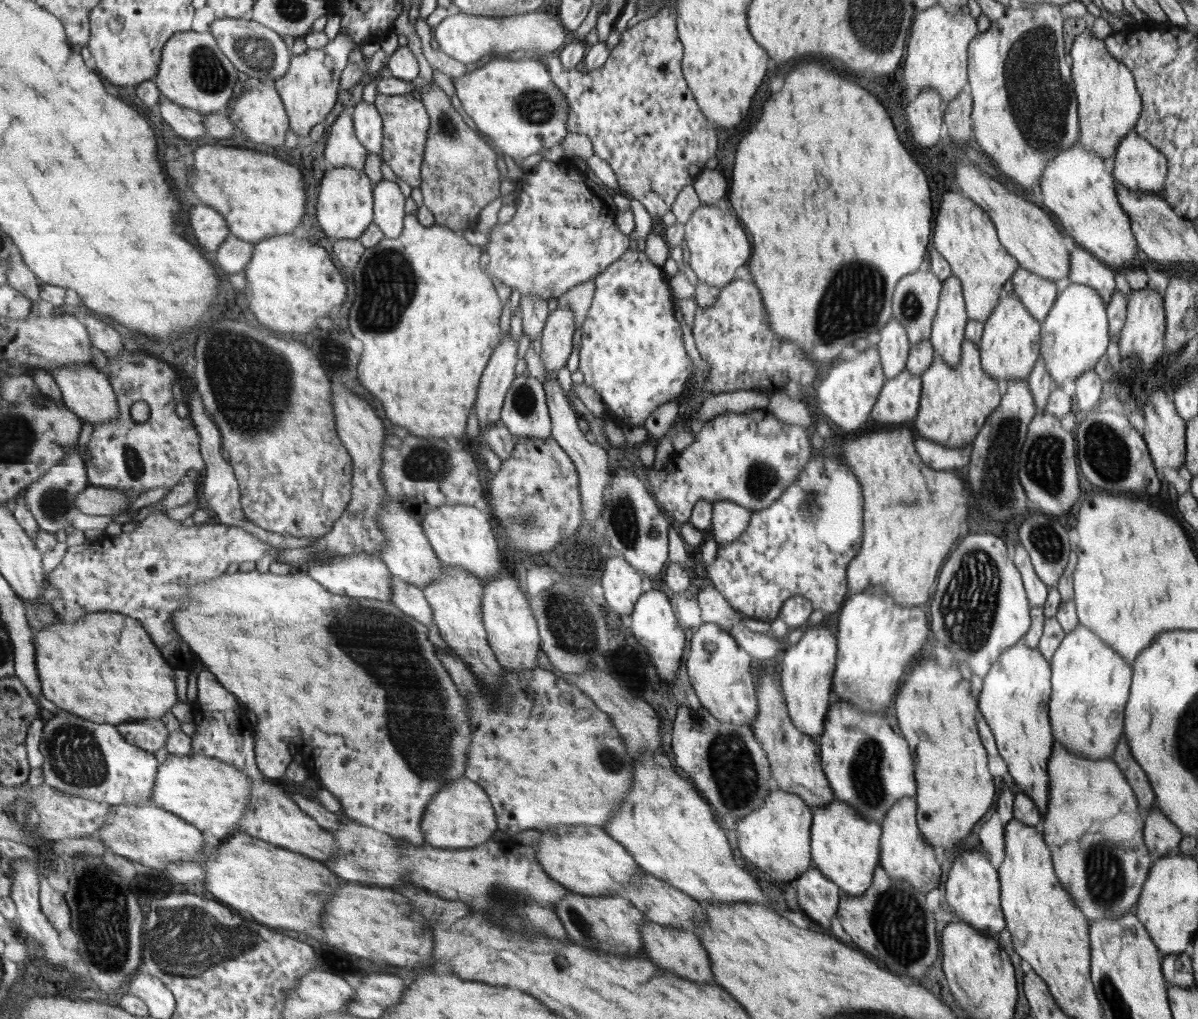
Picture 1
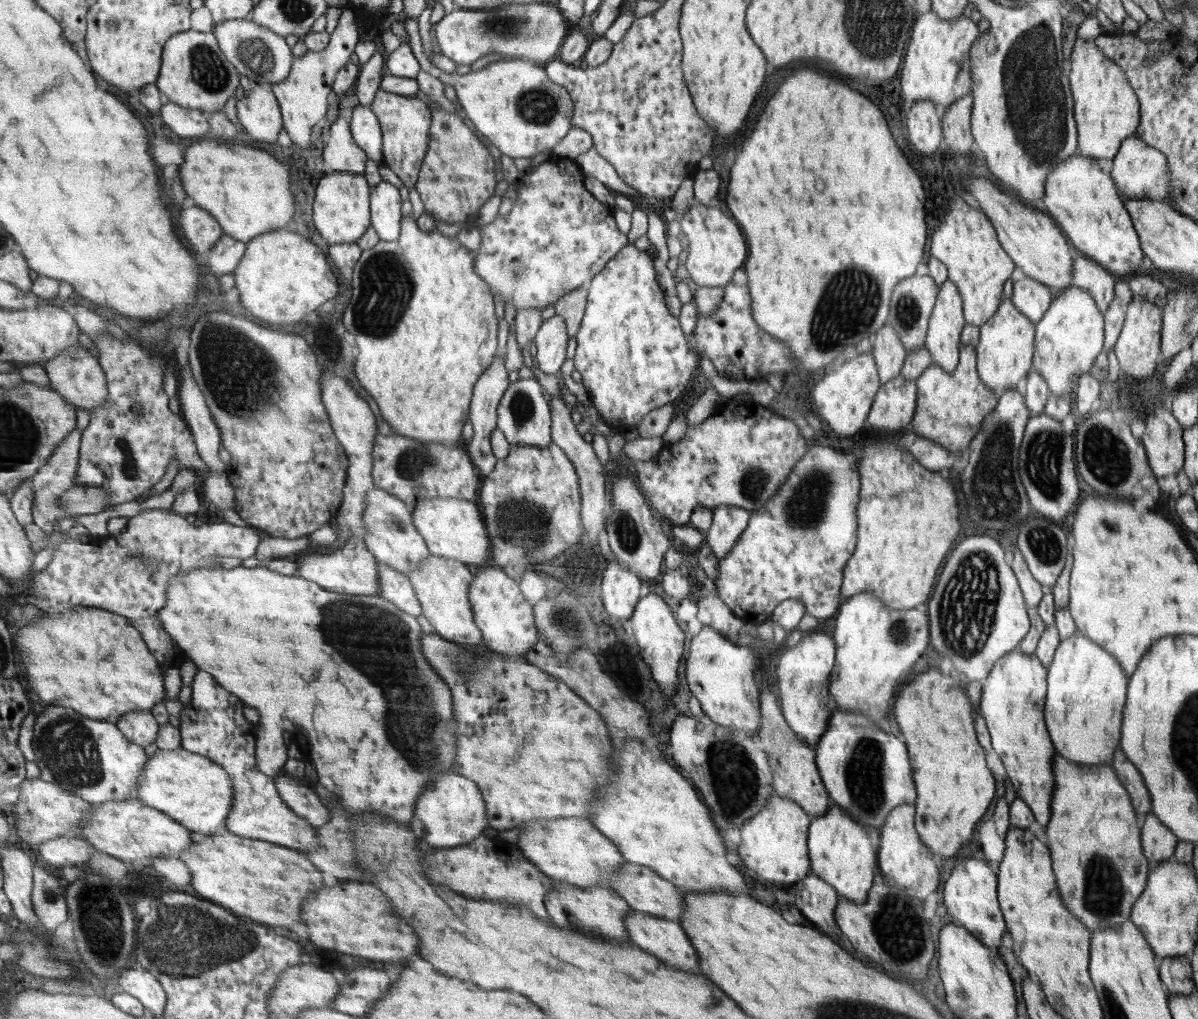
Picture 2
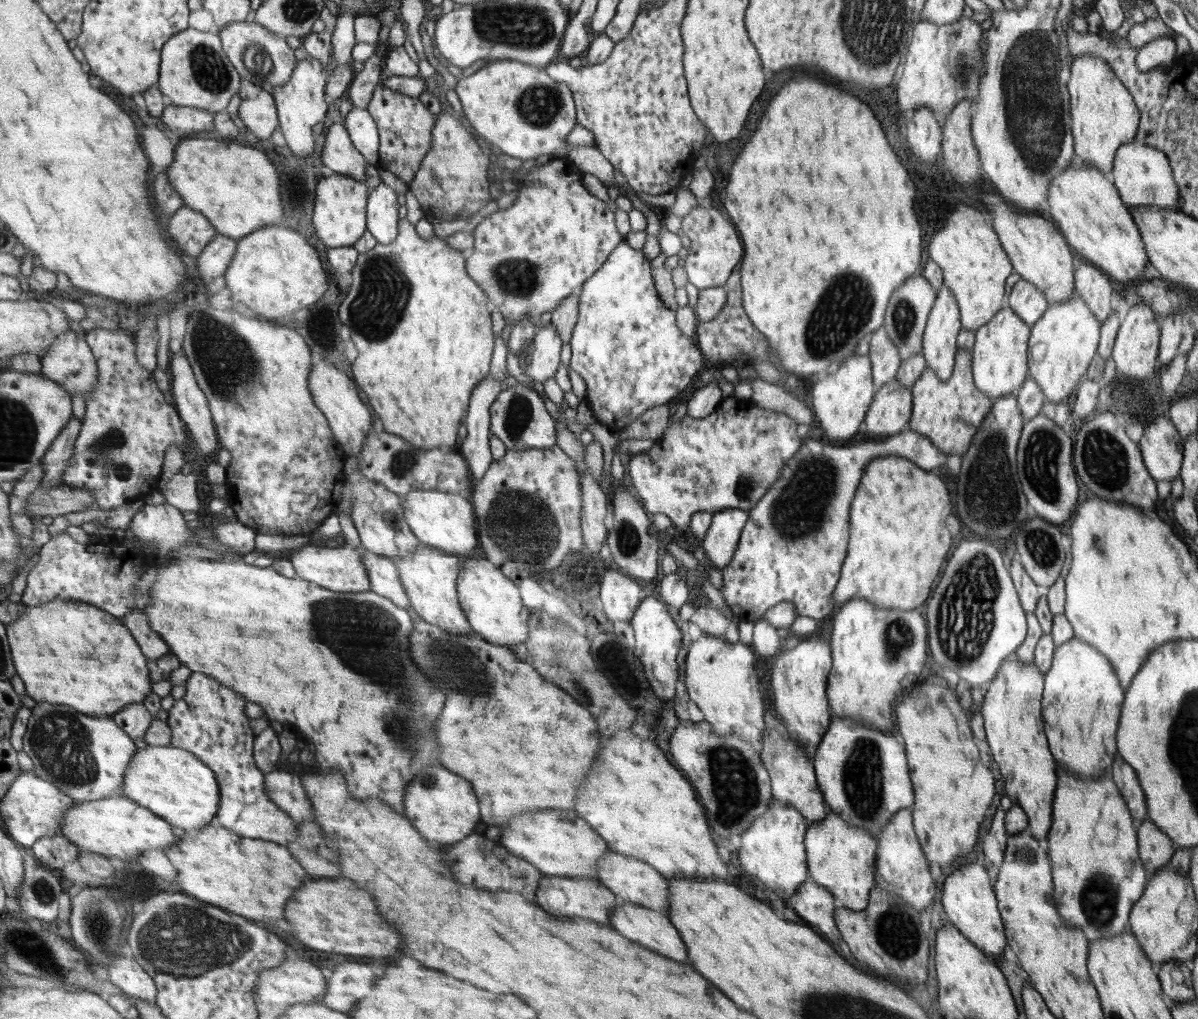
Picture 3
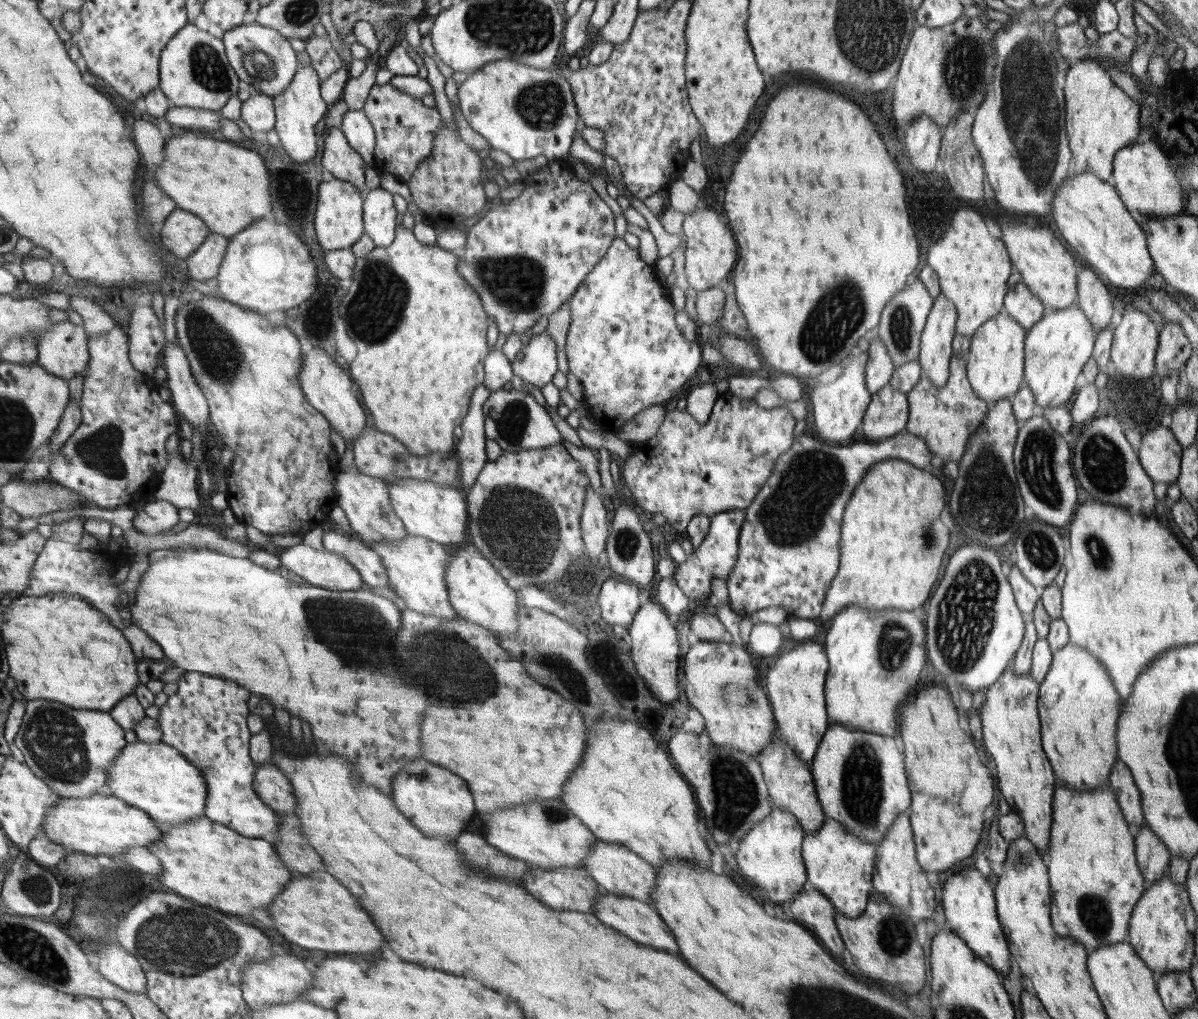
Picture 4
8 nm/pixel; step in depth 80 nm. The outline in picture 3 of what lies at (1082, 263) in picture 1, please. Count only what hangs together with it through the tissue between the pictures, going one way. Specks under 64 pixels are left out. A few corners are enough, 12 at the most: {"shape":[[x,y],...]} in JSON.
{"shape":[[1091,264],[1074,290],[1102,324],[1113,311],[1110,277]]}

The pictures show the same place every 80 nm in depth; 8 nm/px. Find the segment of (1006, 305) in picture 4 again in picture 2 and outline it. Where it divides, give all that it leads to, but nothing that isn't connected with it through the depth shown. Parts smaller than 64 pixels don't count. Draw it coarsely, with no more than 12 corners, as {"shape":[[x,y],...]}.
{"shape":[[1026,275],[1012,282],[1012,304],[1035,324],[1053,300]]}

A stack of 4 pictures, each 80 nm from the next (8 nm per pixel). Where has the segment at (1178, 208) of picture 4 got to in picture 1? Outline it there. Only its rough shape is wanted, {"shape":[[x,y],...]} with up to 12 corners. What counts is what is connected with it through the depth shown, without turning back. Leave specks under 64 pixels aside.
{"shape":[[1133,128],[1115,152],[1115,182],[1162,195],[1167,158]]}

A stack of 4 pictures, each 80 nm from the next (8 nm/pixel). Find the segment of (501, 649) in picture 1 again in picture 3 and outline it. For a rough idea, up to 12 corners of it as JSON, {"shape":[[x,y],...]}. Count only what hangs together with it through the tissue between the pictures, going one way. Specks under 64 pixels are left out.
{"shape":[[485,556],[462,557],[461,607],[492,644],[531,636],[518,585]]}

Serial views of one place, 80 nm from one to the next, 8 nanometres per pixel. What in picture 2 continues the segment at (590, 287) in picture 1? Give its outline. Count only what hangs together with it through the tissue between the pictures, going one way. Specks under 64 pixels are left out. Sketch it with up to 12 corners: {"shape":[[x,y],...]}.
{"shape":[[587,286],[564,296],[555,306],[568,327],[566,358],[574,358],[576,334],[588,297]]}

